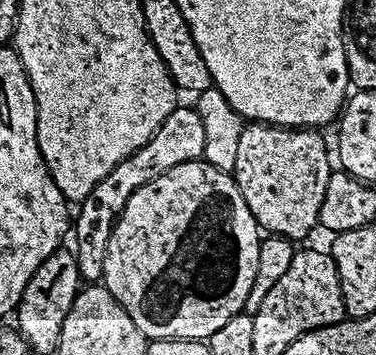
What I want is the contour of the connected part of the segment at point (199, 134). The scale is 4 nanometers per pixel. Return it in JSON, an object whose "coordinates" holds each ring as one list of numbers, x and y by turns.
{"coordinates":[[178,106,163,118,163,122,155,130,155,134,149,139,138,152,133,152,123,161,117,164,101,179,87,194,85,199,80,201,81,208,81,232,89,240,104,242,109,239,111,231,108,222,116,221,120,216,123,206,134,190,143,186,148,180,154,180,159,174,171,170,171,166,179,166,183,162,200,160,205,154,205,139,207,133,203,130,203,118,199,118,196,107]]}

